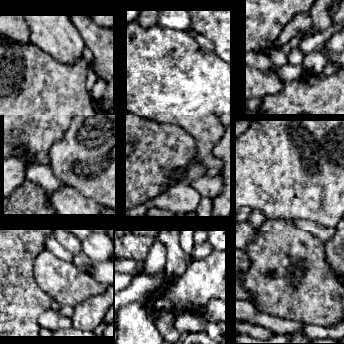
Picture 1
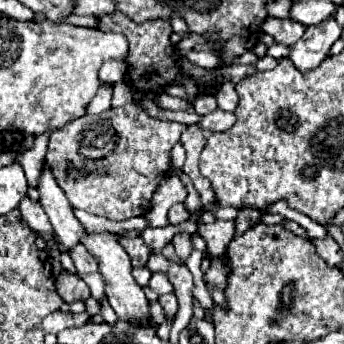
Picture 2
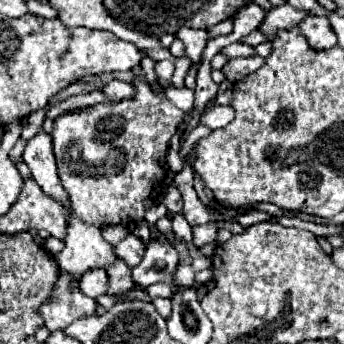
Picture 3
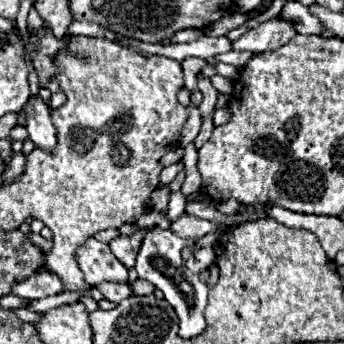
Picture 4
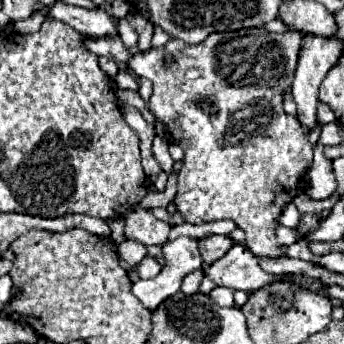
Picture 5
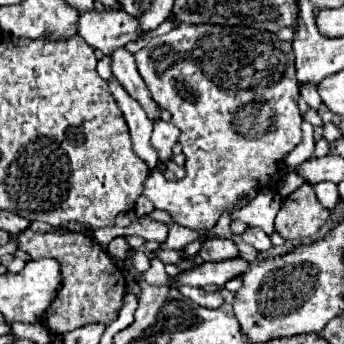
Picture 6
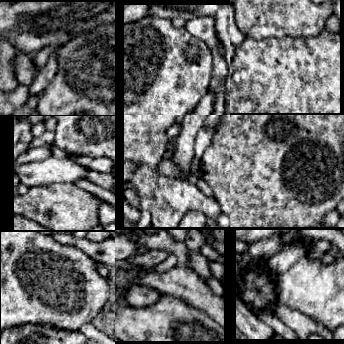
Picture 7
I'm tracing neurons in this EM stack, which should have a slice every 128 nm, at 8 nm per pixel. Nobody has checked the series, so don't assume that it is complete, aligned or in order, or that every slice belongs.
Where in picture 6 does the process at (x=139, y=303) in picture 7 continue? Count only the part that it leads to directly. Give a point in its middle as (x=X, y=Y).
(x=212, y=301)

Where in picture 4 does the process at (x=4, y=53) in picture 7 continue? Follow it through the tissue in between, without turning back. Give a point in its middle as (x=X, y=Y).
(x=55, y=10)

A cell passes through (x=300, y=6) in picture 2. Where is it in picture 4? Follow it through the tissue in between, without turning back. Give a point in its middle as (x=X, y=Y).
(x=273, y=35)

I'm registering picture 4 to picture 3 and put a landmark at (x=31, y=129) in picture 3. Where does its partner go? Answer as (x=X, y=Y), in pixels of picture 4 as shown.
(x=33, y=123)

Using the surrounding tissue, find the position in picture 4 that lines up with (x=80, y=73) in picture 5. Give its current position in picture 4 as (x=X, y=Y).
(x=267, y=76)

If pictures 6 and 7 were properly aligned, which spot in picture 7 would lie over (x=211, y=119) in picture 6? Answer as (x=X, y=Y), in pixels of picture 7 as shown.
(x=143, y=115)

